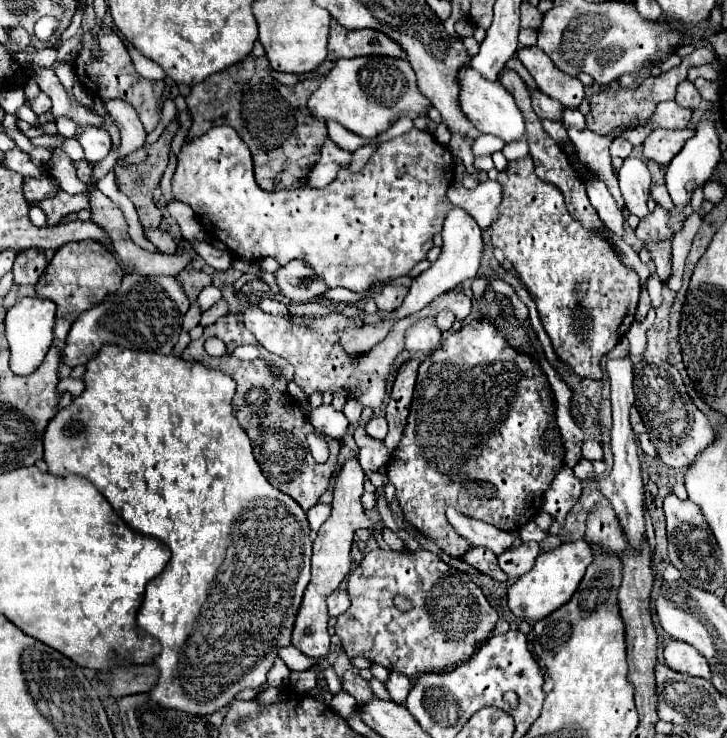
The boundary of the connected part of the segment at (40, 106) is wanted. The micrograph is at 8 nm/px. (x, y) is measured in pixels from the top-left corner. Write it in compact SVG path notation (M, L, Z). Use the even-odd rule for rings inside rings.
M41 91L37 98L31 101L29 107L31 107L31 111L33 111L35 115L41 117L41 115L45 115L45 113L51 109L51 99L46 93Z

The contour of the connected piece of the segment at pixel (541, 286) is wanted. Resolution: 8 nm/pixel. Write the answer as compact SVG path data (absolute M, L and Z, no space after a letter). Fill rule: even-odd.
M531 155L509 161L509 167L503 173L499 173L499 183L503 187L503 203L497 223L490 227L492 245L501 249L507 261L513 263L518 277L533 295L539 317L543 321L545 331L551 337L555 353L565 363L569 363L579 377L603 377L599 369L601 357L619 343L619 339L635 321L635 309L639 299L639 275L623 265L623 261L609 243L605 243L599 235L589 233L585 227L581 227L581 223L577 223L569 215L561 191L535 175ZM627 313L629 327L621 327Z

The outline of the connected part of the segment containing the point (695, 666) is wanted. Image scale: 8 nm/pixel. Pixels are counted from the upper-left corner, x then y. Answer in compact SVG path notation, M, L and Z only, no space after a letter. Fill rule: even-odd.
M671 641L665 647L665 661L673 671L687 673L691 677L711 679L711 669L707 659L685 641Z

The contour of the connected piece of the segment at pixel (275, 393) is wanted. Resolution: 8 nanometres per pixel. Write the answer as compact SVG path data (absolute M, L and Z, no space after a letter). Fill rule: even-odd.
M227 313L225 317L217 319L213 325L207 325L203 331L203 337L197 341L191 341L187 345L187 349L181 353L181 357L185 357L185 361L197 361L203 365L217 365L217 369L227 371L235 383L237 383L237 393L233 397L233 411L235 417L239 421L239 425L245 429L245 433L249 435L251 443L253 443L253 451L255 451L255 459L263 471L263 475L267 477L267 481L279 489L281 493L293 497L301 509L311 509L319 497L327 491L329 487L329 479L331 475L337 471L337 455L339 455L339 447L341 441L337 439L327 439L329 449L331 449L331 459L327 459L327 463L317 463L311 457L309 445L307 445L307 435L315 433L315 427L311 427L309 417L301 411L299 403L293 401L287 393L287 383L293 379L293 367L279 359L273 361L279 367L283 367L285 375L283 377L273 377L269 373L269 367L265 365L265 359L255 359L255 361L239 361L233 357L235 347L245 345L245 343L253 343L259 347L255 335L251 331L247 331L243 327L243 321L237 319L237 315ZM209 337L219 337L227 343L227 355L223 357L209 357L203 349L205 339Z

